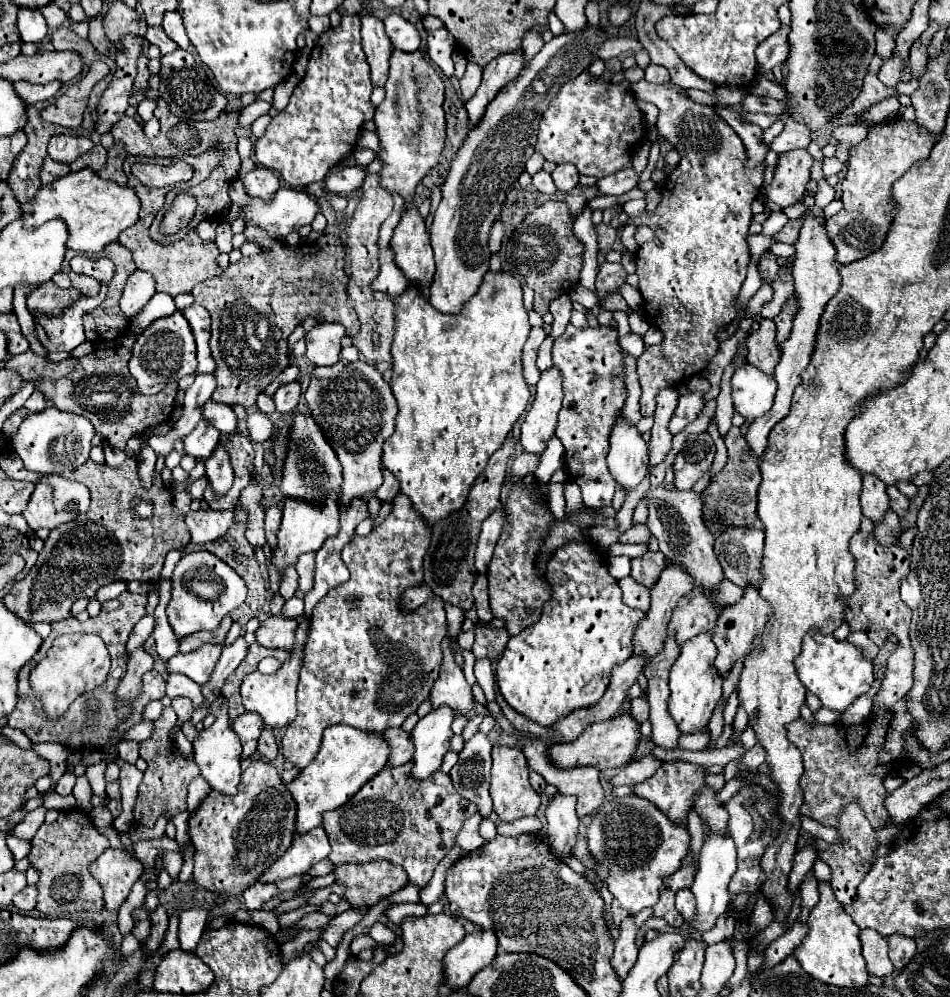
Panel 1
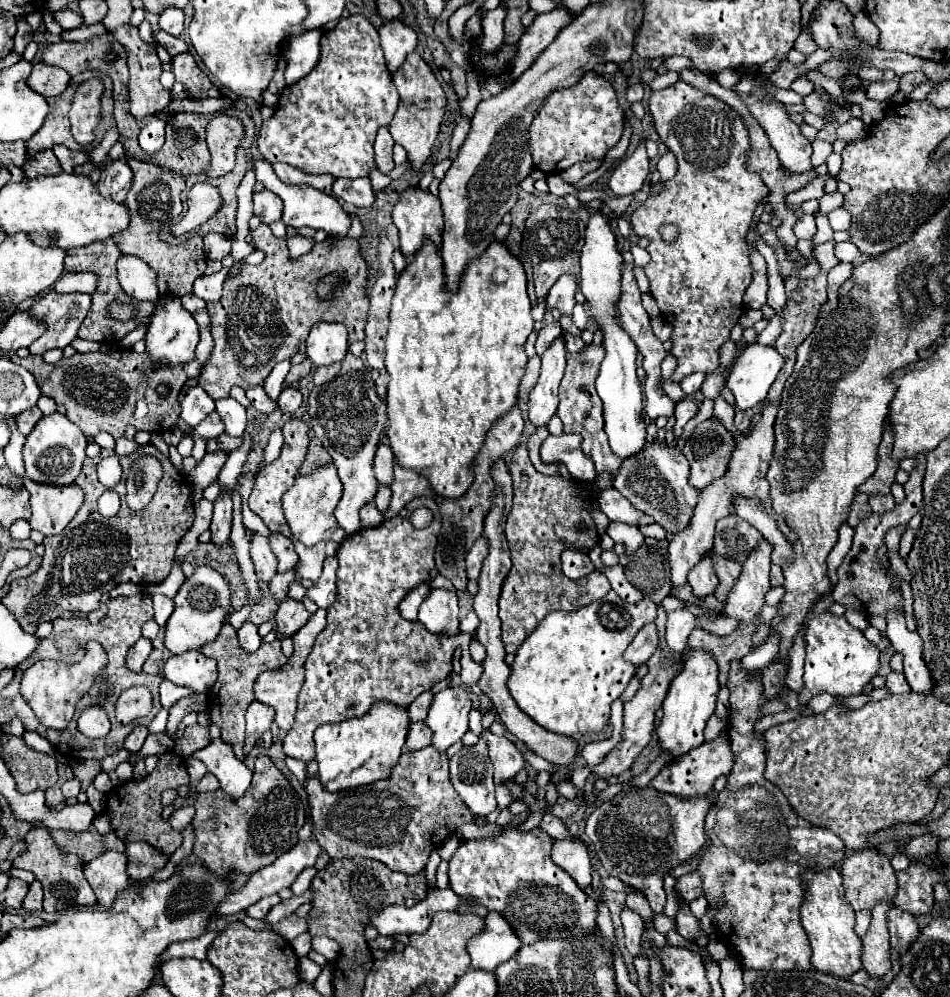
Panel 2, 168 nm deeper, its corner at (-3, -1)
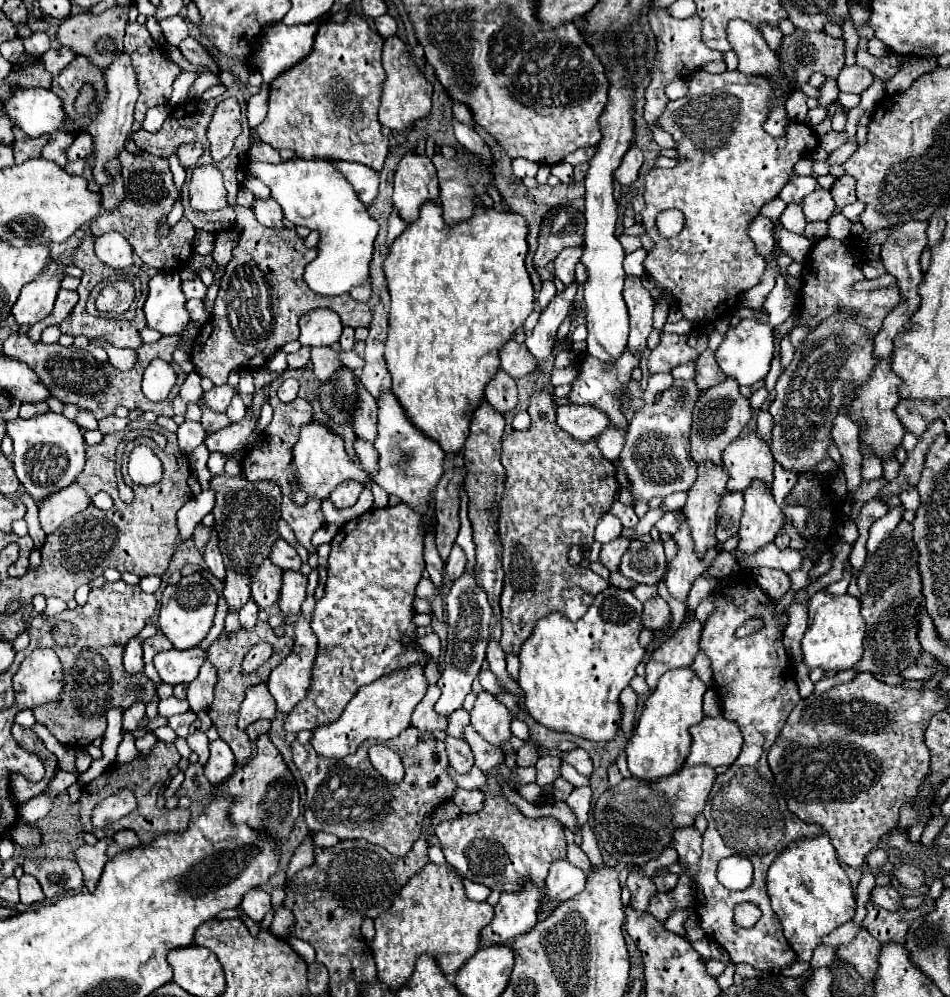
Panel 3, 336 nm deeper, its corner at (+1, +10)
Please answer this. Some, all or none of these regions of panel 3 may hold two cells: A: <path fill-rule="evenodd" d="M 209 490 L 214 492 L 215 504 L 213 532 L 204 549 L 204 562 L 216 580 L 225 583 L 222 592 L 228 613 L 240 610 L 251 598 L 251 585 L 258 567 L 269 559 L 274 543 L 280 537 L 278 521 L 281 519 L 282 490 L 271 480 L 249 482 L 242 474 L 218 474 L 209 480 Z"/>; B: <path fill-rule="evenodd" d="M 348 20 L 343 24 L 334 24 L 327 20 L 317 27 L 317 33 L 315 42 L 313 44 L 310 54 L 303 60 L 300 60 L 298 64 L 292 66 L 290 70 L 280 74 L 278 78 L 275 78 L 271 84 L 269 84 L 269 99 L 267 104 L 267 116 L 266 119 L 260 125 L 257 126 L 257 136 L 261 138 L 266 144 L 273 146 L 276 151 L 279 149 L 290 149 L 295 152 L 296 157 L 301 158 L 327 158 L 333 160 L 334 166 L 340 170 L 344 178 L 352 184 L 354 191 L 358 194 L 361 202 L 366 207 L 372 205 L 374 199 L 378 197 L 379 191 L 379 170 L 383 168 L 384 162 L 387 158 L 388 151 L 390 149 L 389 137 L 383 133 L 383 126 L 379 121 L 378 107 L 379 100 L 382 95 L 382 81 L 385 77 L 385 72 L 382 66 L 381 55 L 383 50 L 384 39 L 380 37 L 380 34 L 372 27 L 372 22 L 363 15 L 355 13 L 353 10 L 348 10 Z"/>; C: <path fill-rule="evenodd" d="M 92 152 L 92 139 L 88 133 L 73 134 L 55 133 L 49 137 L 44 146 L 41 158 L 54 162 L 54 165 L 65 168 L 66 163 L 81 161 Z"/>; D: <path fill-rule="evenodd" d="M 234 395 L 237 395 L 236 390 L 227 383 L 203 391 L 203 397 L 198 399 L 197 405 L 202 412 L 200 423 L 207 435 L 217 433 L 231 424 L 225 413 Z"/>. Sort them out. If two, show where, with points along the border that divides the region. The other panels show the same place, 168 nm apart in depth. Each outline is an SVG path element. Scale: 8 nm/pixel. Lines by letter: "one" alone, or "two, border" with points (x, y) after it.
A: two, border (214, 530), (217, 547), (225, 567), (225, 582)
B: two, border (333, 161), (344, 160), (362, 163), (378, 171)
C: two, border (75, 134), (65, 150), (67, 162)
D: two, border (203, 397), (202, 399), (210, 407), (224, 413)

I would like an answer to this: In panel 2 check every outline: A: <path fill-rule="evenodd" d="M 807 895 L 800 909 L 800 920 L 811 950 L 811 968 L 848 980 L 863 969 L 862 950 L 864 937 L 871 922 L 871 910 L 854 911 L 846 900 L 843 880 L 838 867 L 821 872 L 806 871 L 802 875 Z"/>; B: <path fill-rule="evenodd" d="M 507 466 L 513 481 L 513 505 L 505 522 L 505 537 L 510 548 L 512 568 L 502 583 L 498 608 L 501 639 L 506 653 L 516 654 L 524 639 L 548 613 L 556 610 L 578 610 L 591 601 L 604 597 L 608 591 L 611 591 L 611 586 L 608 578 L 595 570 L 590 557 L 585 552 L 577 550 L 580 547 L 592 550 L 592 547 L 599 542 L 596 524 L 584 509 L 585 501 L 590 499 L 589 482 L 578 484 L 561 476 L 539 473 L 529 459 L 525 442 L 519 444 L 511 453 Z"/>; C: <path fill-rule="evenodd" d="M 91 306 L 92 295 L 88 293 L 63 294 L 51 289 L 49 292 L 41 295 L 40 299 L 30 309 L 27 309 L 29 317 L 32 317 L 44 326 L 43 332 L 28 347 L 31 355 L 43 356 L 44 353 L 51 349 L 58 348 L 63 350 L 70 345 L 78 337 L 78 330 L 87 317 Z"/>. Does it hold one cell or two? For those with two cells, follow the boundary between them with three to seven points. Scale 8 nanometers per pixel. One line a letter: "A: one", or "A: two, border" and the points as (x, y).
A: two, border (855, 911), (854, 929), (860, 938)
B: two, border (576, 548), (567, 548), (561, 553), (561, 570), (573, 579), (582, 578), (595, 571)
C: one

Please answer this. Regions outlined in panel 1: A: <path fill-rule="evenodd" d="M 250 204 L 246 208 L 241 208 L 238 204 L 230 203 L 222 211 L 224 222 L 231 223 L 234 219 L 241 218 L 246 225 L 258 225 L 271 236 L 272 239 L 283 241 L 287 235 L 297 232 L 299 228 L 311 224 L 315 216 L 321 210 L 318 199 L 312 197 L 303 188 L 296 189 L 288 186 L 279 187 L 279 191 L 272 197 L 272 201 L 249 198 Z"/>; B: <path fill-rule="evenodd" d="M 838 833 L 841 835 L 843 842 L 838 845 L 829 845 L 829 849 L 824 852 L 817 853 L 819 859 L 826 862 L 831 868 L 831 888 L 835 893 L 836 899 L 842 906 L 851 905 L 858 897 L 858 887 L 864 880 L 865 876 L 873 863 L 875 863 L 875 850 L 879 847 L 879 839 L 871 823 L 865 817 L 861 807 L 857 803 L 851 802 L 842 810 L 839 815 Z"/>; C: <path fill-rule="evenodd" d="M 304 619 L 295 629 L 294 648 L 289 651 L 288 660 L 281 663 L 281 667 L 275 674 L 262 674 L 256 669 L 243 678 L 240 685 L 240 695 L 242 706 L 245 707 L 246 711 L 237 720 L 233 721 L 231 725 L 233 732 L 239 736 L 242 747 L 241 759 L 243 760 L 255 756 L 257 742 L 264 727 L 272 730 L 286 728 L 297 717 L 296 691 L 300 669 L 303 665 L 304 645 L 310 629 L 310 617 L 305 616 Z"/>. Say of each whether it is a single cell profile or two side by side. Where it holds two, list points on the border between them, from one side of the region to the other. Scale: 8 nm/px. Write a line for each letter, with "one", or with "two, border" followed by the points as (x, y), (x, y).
A: one
B: one
C: two, border (246, 711), (256, 711), (261, 716), (264, 726)

